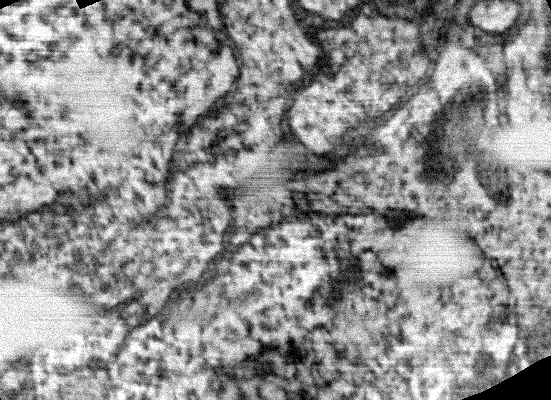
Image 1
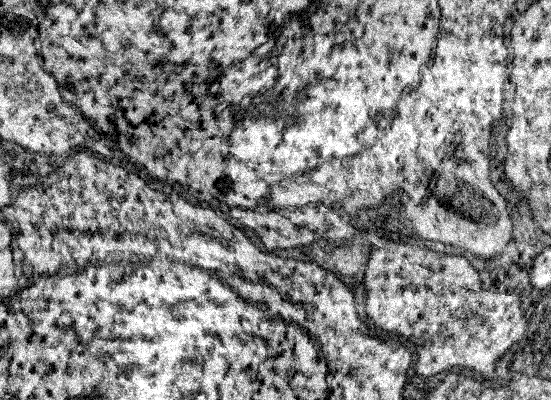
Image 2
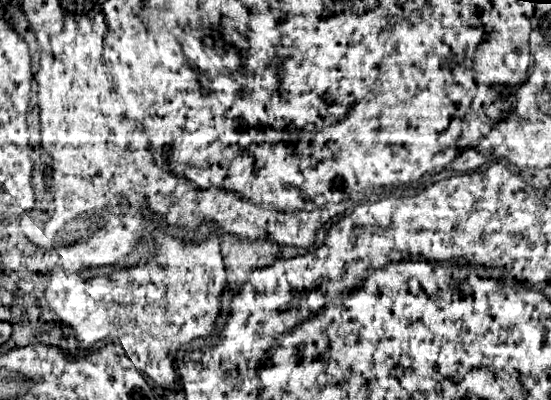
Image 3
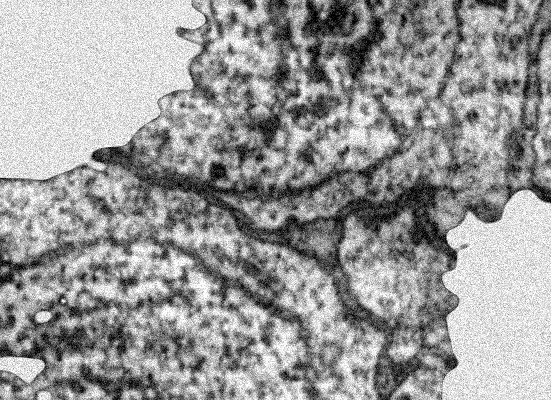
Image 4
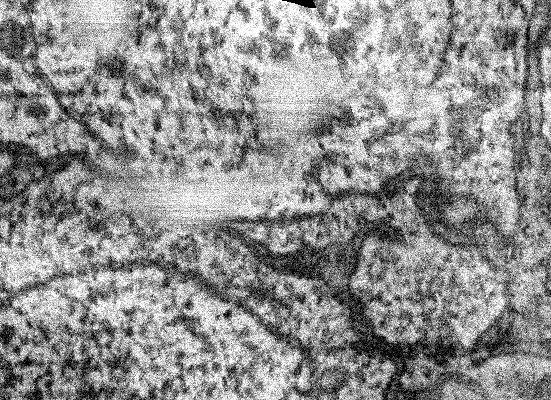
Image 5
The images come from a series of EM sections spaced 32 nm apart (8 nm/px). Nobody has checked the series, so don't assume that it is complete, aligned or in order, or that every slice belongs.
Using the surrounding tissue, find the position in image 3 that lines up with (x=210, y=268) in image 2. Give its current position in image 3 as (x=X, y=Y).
(x=371, y=268)

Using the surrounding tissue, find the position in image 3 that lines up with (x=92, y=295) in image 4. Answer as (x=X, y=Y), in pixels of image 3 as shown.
(x=465, y=315)

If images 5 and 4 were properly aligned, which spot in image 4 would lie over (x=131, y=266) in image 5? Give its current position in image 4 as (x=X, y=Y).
(x=130, y=239)

